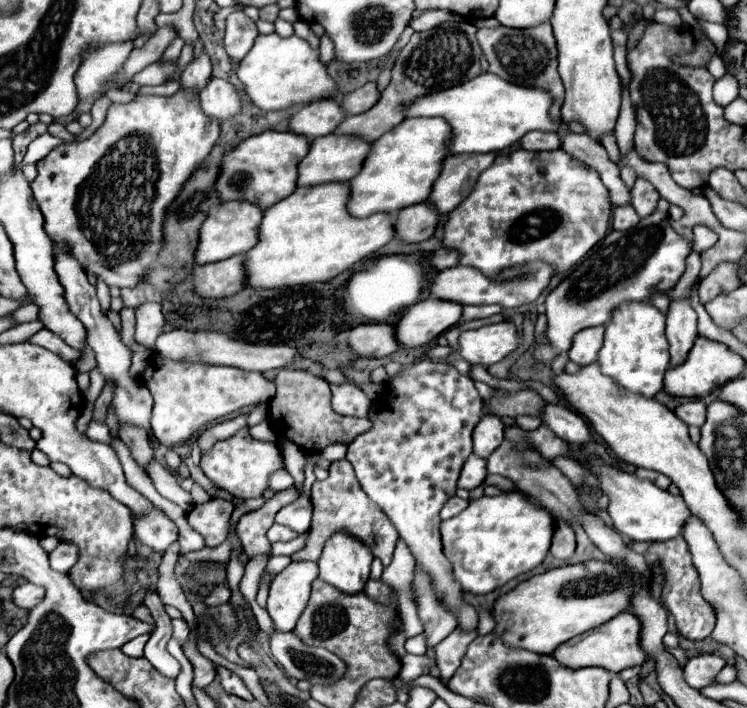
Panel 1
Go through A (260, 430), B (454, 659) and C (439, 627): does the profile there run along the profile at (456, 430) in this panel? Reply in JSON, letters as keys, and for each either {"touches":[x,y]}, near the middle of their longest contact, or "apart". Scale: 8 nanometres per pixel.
{"A":"apart","B":{"touches":[465,631]},"C":{"touches":[435,594]}}

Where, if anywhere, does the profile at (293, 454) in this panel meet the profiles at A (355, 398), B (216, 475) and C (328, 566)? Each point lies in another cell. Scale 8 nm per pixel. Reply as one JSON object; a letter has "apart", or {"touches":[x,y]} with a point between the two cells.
{"A":"apart","B":{"touches":[280,454]},"C":"apart"}

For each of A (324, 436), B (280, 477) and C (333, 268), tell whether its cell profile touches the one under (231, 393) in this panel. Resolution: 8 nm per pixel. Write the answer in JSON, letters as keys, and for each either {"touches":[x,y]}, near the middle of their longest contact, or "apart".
{"A":{"touches":[275,391]},"B":"apart","C":"apart"}

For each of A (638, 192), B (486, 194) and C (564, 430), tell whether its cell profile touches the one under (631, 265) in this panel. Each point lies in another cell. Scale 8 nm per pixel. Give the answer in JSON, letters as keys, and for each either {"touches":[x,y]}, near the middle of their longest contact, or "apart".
{"A":{"touches":[652,209]},"B":{"touches":[589,251]},"C":"apart"}

